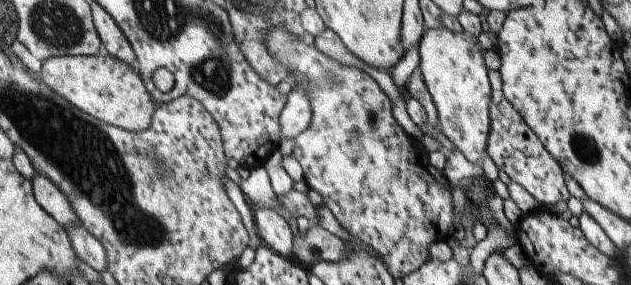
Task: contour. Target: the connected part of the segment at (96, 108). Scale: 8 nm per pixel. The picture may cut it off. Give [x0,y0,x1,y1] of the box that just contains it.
[41,52,158,132]

